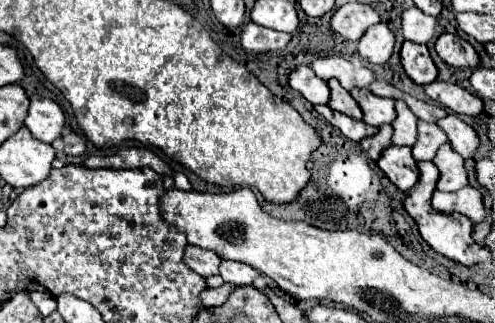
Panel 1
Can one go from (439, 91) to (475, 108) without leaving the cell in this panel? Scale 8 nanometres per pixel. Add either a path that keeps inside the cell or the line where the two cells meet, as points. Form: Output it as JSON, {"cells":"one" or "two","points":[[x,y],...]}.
{"cells":"one","points":[[456,99]]}

